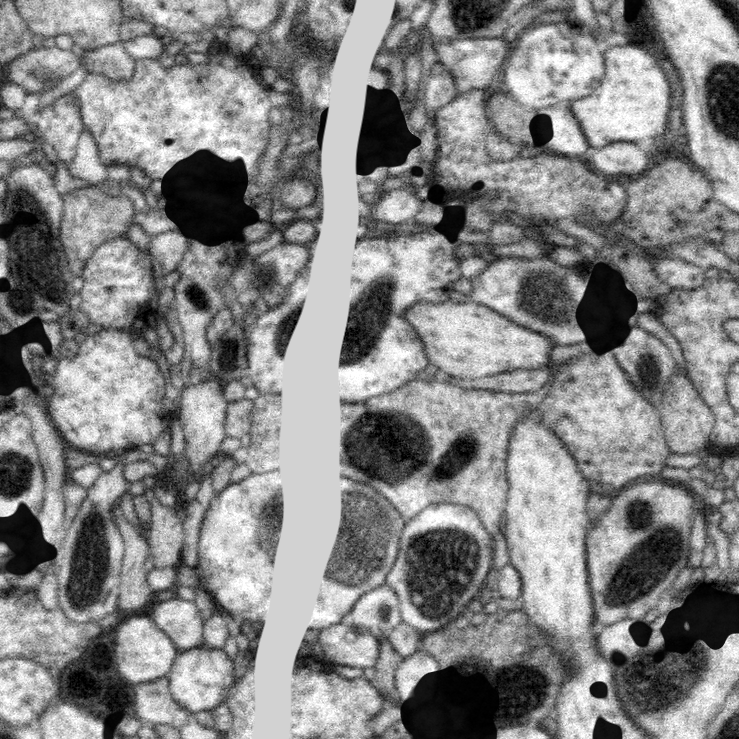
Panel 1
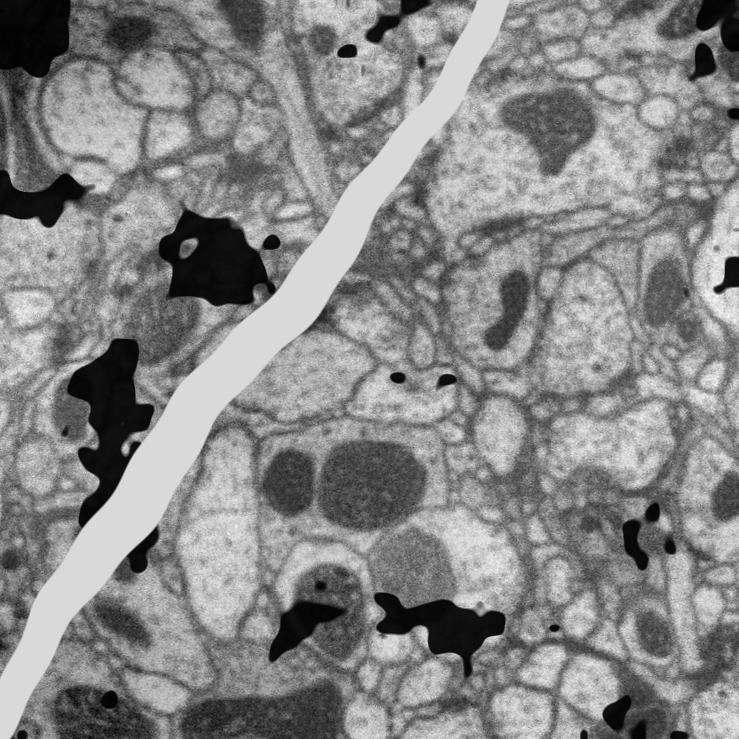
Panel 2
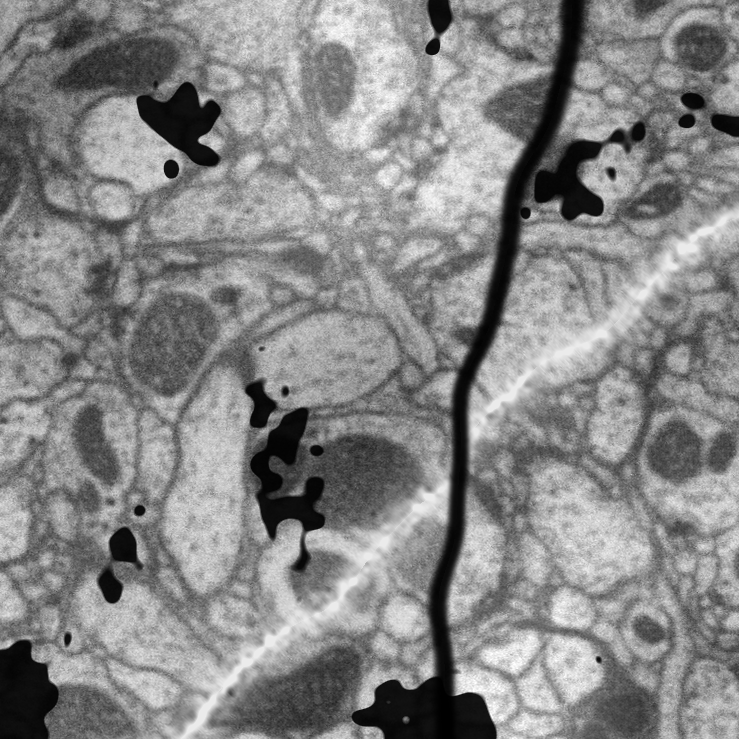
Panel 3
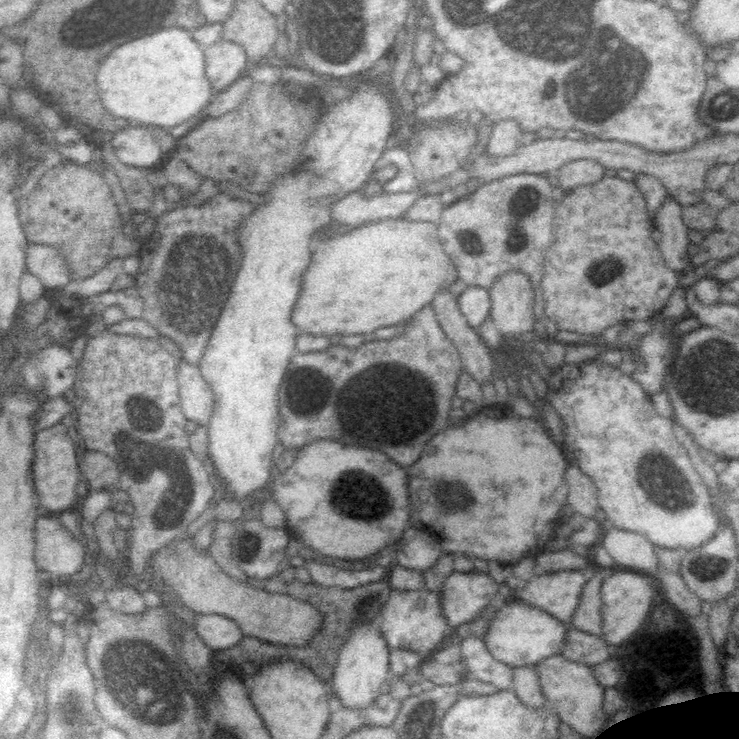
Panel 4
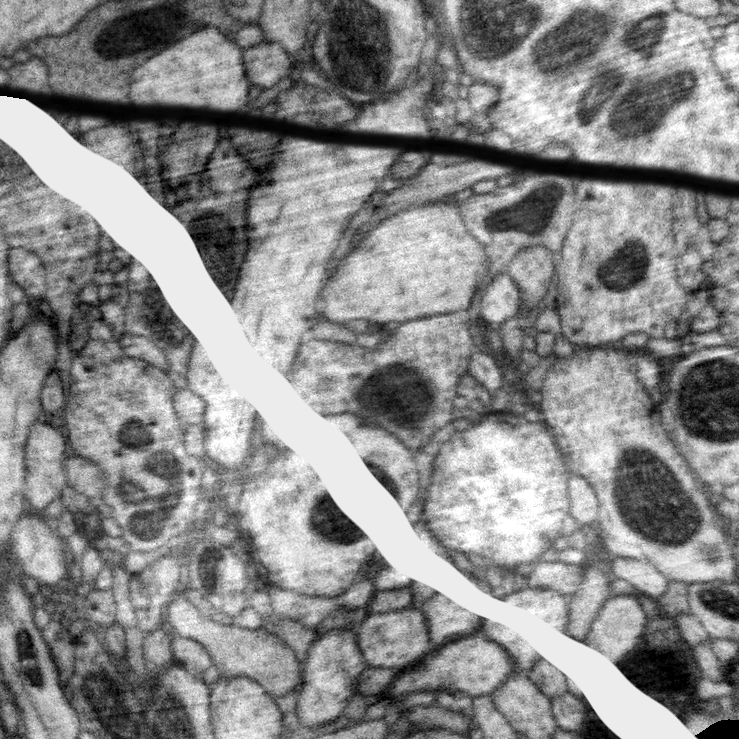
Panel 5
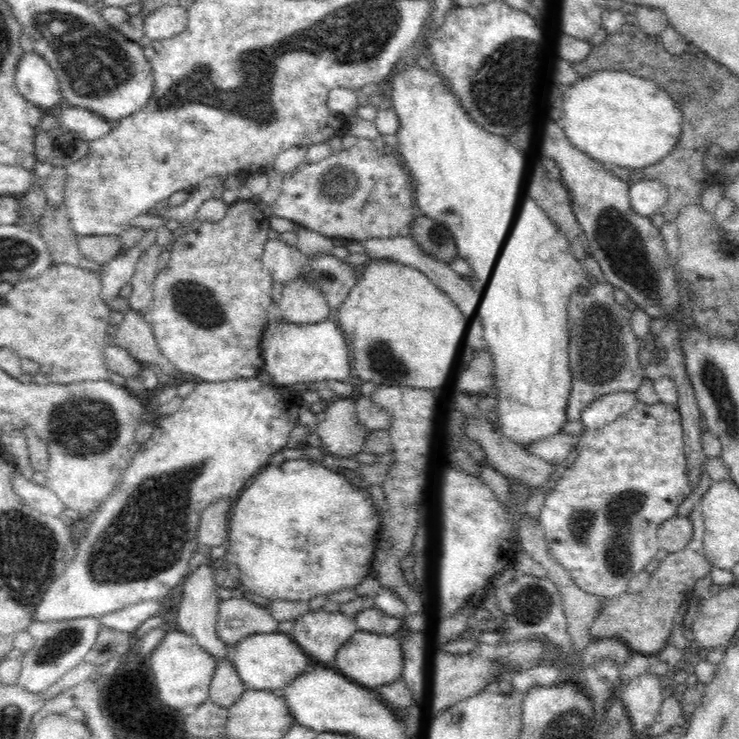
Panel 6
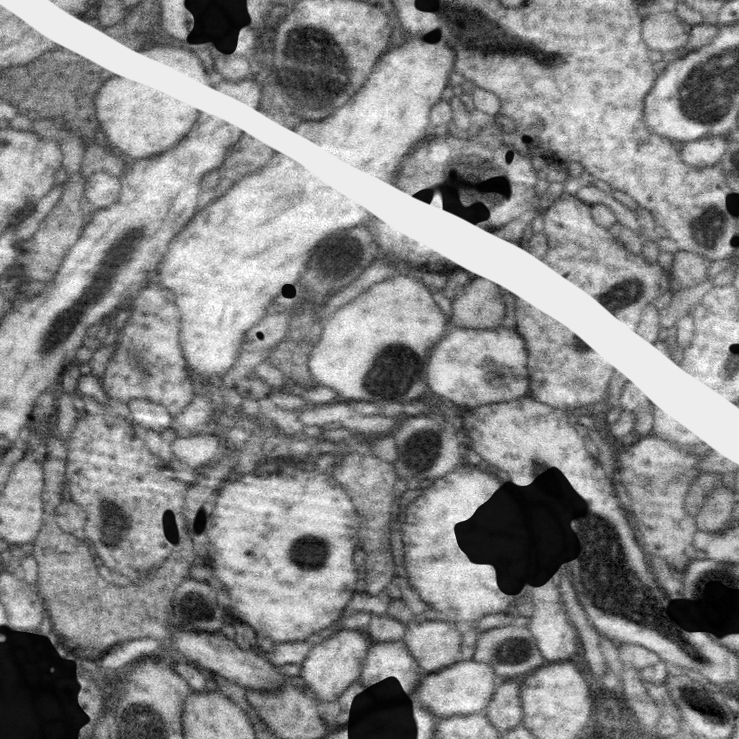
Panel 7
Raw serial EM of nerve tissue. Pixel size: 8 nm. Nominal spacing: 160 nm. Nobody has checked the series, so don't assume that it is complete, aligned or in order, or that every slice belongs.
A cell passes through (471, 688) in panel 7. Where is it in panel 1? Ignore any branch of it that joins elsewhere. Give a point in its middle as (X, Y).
(180, 621)

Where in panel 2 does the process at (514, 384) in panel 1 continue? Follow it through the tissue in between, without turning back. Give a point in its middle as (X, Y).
(166, 319)

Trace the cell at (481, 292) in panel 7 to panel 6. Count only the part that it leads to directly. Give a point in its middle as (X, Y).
(299, 304)

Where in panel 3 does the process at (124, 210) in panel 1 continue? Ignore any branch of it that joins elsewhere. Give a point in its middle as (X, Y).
(588, 266)

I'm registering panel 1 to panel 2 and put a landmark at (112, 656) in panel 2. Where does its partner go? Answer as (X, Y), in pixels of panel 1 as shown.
(651, 603)

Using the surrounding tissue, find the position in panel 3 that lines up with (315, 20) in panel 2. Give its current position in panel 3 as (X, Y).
(332, 36)

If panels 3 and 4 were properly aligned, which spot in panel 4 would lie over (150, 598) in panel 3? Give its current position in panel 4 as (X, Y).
(192, 539)

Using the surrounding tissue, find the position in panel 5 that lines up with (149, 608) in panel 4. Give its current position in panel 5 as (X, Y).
(121, 622)

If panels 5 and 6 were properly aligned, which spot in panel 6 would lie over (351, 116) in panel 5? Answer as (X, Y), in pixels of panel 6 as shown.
(502, 153)

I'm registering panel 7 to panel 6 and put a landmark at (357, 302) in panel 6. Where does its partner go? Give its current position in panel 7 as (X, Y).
(420, 326)

